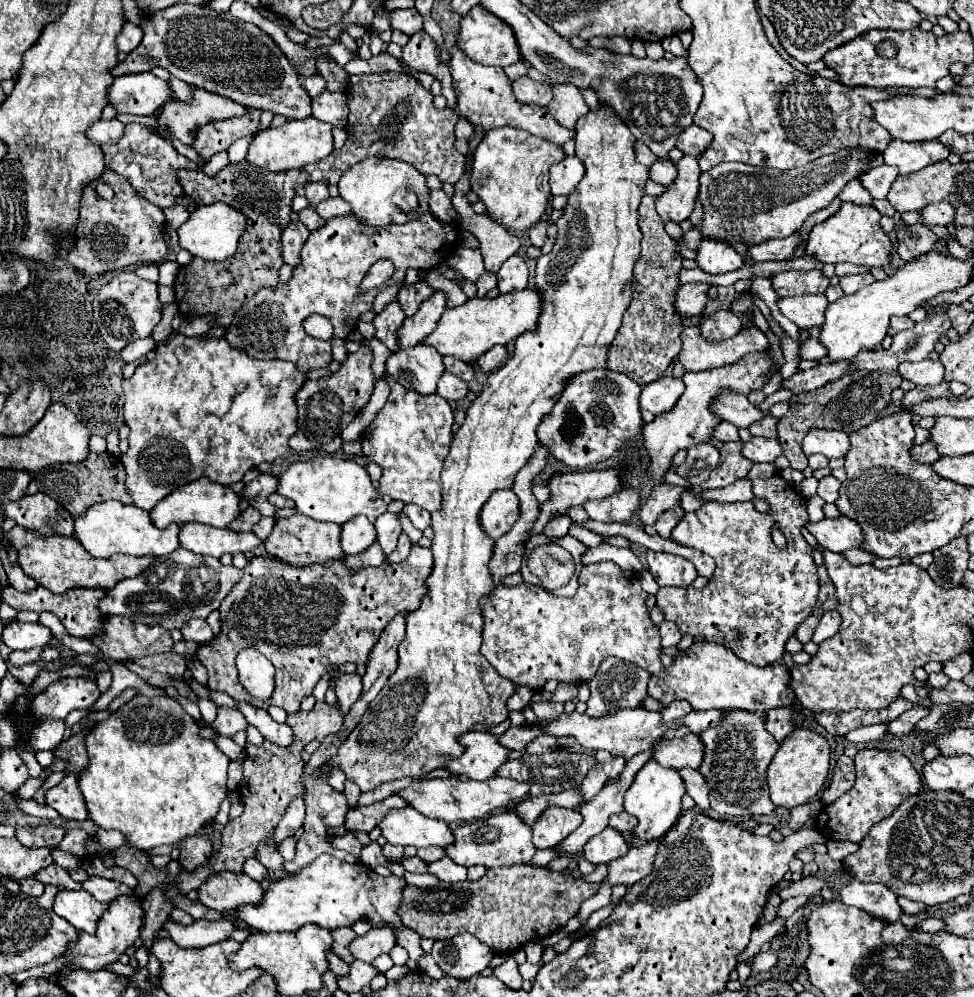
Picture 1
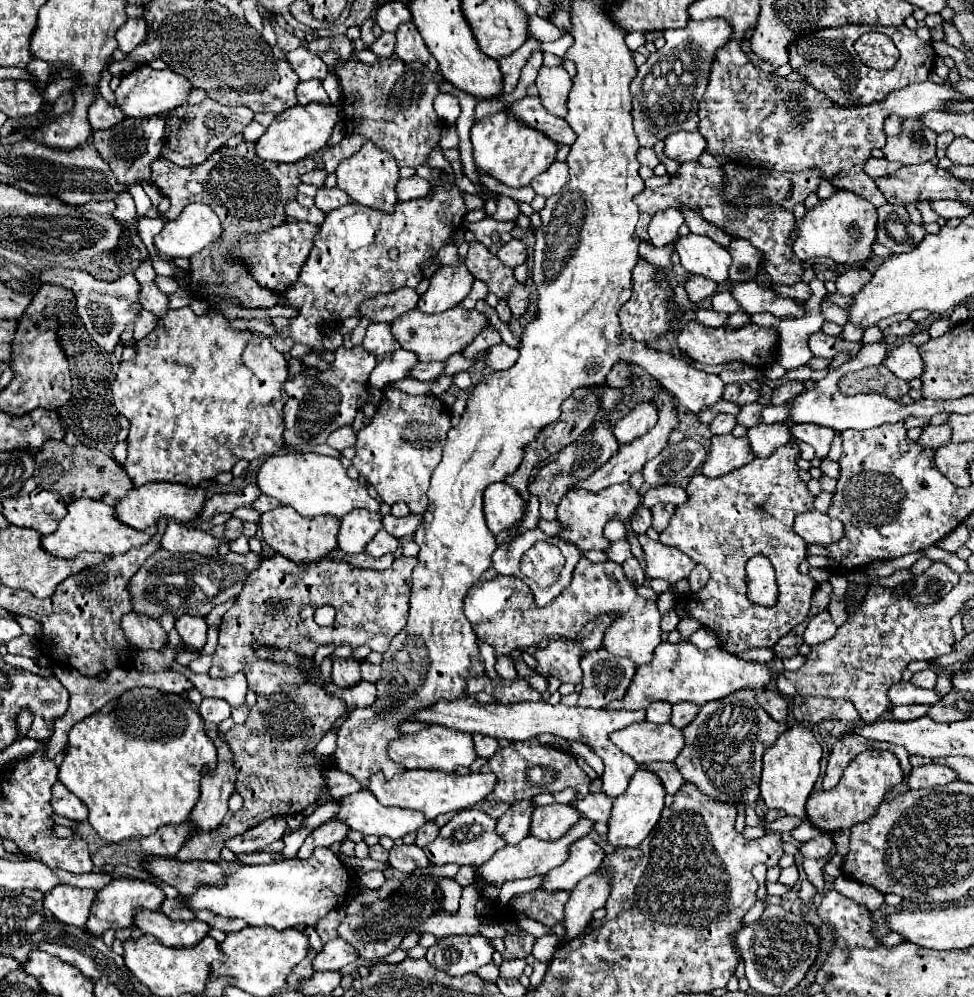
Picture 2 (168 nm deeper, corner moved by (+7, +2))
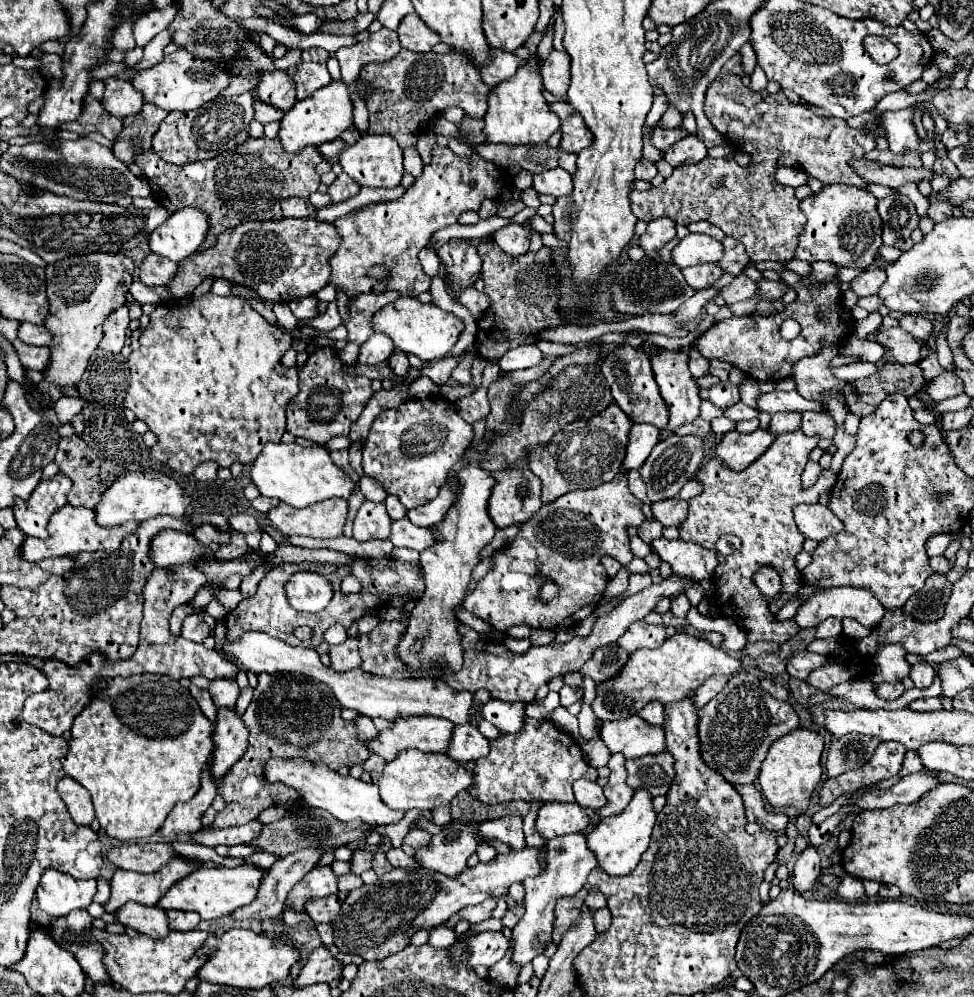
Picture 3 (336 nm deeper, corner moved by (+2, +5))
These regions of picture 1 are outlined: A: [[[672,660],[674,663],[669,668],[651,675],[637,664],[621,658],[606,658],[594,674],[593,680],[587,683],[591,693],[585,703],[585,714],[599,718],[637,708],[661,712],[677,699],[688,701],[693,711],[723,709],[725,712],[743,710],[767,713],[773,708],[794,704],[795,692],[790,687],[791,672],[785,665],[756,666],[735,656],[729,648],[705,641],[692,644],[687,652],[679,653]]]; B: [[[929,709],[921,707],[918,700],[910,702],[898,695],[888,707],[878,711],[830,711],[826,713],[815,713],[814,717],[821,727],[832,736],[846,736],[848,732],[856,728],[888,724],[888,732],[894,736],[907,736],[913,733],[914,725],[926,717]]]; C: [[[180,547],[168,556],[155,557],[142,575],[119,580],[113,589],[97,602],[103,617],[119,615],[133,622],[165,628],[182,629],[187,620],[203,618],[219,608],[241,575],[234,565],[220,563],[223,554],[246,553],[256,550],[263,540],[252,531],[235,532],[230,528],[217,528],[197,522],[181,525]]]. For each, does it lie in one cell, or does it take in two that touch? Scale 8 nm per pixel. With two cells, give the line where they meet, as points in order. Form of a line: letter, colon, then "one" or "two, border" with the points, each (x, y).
A: two, border (651, 675), (646, 686), (646, 692), (665, 706)
B: two, border (920, 707), (914, 706), (887, 723)
C: two, border (180, 547), (185, 547), (202, 555), (212, 555), (219, 559)

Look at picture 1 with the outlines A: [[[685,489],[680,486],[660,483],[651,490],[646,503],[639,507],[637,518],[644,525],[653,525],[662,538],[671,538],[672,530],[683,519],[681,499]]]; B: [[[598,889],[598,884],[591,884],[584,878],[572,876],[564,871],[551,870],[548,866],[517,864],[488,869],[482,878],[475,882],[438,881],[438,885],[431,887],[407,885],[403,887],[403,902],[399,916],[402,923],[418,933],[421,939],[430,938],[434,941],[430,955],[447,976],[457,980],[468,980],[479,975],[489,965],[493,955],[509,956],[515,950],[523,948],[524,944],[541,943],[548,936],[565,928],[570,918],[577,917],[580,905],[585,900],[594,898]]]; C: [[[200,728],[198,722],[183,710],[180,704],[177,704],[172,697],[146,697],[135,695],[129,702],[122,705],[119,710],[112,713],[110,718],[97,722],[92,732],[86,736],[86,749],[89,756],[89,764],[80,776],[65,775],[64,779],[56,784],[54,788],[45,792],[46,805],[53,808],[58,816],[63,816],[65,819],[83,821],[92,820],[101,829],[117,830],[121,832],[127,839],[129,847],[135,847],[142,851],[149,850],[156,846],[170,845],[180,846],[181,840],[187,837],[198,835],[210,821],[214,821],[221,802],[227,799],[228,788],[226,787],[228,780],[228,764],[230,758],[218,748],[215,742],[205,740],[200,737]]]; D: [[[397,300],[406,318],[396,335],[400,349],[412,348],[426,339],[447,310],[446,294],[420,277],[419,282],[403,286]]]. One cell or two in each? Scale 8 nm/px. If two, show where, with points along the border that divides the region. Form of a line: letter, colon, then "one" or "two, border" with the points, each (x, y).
A: two, border (680, 505), (678, 504), (666, 509), (653, 524)
B: two, border (434, 941), (437, 939), (449, 939), (465, 931), (482, 942), (493, 954)
C: two, border (78, 777), (77, 784), (89, 818)
D: two, border (437, 290), (412, 315), (406, 317)

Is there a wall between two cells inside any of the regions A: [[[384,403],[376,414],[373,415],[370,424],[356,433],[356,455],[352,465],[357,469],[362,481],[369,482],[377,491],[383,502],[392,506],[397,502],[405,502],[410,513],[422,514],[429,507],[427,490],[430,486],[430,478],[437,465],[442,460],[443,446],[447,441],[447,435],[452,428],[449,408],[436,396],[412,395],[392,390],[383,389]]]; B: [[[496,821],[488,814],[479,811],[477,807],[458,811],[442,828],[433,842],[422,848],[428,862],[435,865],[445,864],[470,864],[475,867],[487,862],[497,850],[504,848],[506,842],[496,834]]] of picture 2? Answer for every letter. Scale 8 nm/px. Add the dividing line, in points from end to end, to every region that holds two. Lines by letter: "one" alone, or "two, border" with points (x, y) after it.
A: one
B: one

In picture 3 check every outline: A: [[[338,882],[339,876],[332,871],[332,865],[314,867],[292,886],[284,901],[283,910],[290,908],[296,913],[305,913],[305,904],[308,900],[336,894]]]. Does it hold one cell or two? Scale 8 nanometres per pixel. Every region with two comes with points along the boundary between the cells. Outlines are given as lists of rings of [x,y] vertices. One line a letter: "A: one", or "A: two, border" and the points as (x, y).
A: one

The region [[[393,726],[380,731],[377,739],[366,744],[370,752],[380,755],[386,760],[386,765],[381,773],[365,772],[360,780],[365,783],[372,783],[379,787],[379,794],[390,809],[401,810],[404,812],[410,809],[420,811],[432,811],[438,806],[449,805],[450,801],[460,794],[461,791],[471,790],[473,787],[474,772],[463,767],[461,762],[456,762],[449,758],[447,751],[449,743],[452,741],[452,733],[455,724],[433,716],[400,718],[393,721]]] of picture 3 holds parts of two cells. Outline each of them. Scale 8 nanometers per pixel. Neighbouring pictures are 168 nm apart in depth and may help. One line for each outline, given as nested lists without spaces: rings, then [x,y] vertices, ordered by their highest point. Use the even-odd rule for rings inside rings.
[[[433,716],[400,718],[393,726],[380,731],[377,739],[366,744],[370,752],[387,761],[400,752],[417,749],[428,753],[447,754],[455,724]]]
[[[407,749],[400,752],[396,759],[387,761],[381,773],[365,772],[360,780],[377,785],[382,801],[390,809],[404,812],[410,809],[432,811],[438,806],[449,805],[461,791],[470,791],[474,772],[464,768],[461,762],[449,758],[448,754]]]

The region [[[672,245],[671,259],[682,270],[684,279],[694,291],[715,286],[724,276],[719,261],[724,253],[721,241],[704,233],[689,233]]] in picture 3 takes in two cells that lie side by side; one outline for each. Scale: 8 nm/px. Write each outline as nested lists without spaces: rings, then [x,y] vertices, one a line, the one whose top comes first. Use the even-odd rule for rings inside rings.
[[[689,233],[680,242],[672,245],[671,259],[681,270],[705,263],[719,264],[724,253],[721,241],[704,233]]]
[[[705,263],[695,267],[685,267],[682,274],[689,287],[692,287],[694,291],[700,291],[715,286],[724,276],[724,271],[717,263]]]

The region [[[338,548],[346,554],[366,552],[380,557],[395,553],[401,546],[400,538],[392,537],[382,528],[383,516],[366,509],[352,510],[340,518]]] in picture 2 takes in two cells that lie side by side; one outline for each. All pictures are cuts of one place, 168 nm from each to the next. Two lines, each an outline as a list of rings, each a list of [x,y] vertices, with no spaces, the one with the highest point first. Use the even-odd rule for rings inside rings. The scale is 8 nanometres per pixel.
[[[366,509],[352,510],[340,521],[338,548],[349,555],[365,551],[367,544],[370,544],[383,526],[383,516]]]
[[[381,527],[375,538],[371,540],[370,544],[367,544],[364,552],[370,556],[380,557],[395,553],[399,546],[401,546],[400,538],[392,537],[387,530]]]

